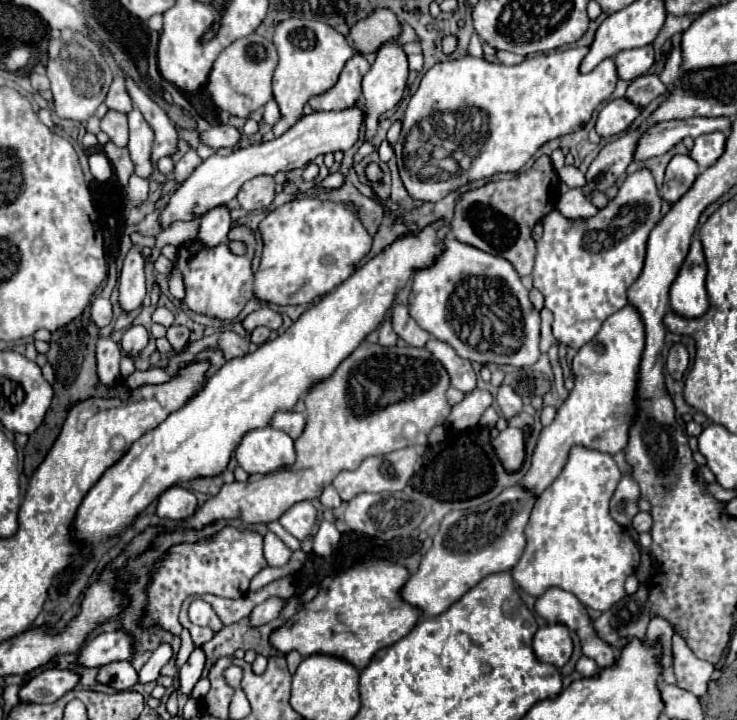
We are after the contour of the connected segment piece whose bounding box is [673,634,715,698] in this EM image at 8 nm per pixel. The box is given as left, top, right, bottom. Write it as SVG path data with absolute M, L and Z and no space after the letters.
M679 634L673 636L673 658L675 658L675 678L683 690L693 692L698 698L707 692L713 664L699 660L683 642Z

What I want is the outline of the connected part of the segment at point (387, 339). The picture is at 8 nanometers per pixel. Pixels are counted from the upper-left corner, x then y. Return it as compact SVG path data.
M387 316L379 326L379 344L381 346L395 346L395 332L391 326L391 316Z

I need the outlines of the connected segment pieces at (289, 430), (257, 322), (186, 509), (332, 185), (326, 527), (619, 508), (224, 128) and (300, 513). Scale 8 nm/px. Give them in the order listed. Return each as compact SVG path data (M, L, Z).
M295 410L279 412L279 414L273 416L271 426L277 428L277 430L283 430L285 434L289 434L295 440L303 432L303 428L305 428L305 414L295 412Z
M259 308L243 320L243 326L247 328L247 332L251 332L257 326L267 326L271 330L277 330L281 324L283 324L283 316L273 308Z
M169 488L161 494L157 516L167 520L185 520L197 510L197 498L185 488Z
M335 172L332 174L329 174L327 178L319 184L321 188L325 188L325 190L333 190L333 189L339 189L344 183L344 176L340 172Z
M321 522L319 524L319 532L315 536L315 542L313 542L313 552L319 554L319 556L329 556L333 552L333 548L337 546L341 534L337 532L337 528L331 524L331 522Z
M623 476L611 498L611 518L627 528L631 524L631 518L639 512L637 500L639 500L637 482L631 476Z
M227 124L213 126L201 136L201 142L215 150L217 148L235 148L239 140L241 140L241 132L235 126L227 126Z
M303 500L303 502L293 504L293 506L279 518L279 524L281 524L289 534L293 534L297 540L303 540L303 538L309 536L311 528L315 526L315 516L317 516L315 506L313 506L309 500Z

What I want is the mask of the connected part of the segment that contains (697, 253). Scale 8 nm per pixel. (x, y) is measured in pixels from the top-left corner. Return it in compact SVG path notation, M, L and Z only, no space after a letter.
M695 238L691 242L691 250L681 264L681 270L671 284L669 300L671 310L683 318L699 318L709 308L709 296L705 290L705 276L707 264L703 256L701 242Z

